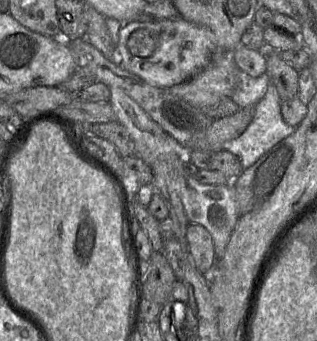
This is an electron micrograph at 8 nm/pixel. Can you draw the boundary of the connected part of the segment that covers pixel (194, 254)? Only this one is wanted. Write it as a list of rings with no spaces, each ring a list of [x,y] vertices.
[[[190,223],[186,233],[187,251],[196,267],[205,275],[212,273],[216,265],[214,243],[209,231],[200,224]]]

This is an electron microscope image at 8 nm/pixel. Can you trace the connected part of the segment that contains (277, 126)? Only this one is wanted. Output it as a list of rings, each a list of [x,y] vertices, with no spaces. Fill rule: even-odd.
[[[269,83],[264,97],[254,106],[254,117],[246,130],[236,139],[227,141],[223,149],[238,156],[243,169],[251,167],[266,151],[291,135],[295,128],[287,124],[281,114],[282,101],[274,84]]]

